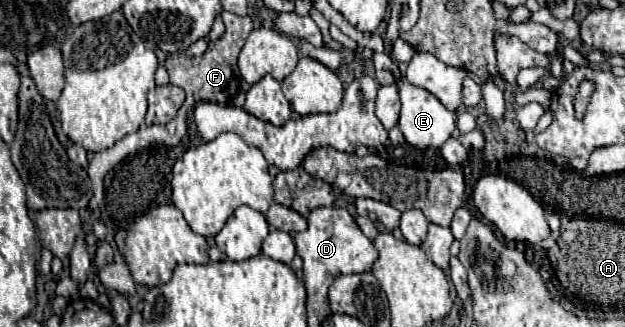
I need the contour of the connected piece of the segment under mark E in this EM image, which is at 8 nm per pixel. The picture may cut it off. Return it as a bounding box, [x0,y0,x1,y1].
[396,77,456,149]

